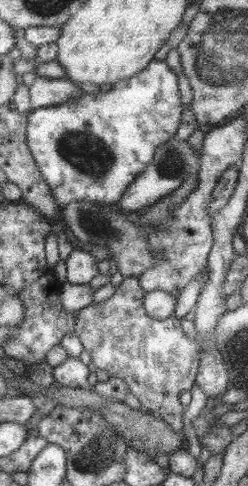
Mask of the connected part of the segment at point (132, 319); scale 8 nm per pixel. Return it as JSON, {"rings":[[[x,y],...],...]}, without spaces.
{"rings":[[[124,278],[123,282],[115,287],[111,296],[101,303],[90,303],[87,307],[80,308],[73,314],[73,333],[79,338],[83,350],[89,353],[90,360],[96,368],[107,372],[109,377],[124,380],[136,399],[140,401],[142,409],[150,414],[155,414],[162,419],[174,431],[182,435],[182,447],[186,448],[188,441],[183,432],[182,413],[184,408],[179,404],[180,391],[190,390],[195,382],[198,368],[198,354],[200,354],[200,343],[198,336],[190,339],[180,327],[180,318],[174,314],[164,320],[151,319],[146,315],[143,302],[143,292],[135,278]]]}

